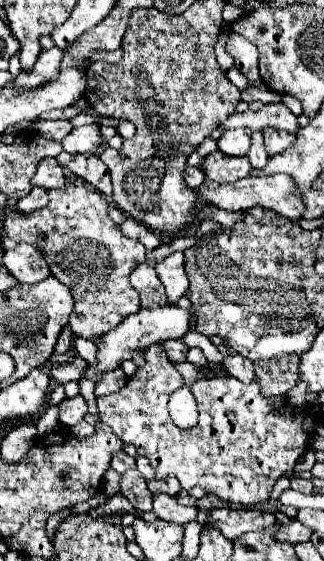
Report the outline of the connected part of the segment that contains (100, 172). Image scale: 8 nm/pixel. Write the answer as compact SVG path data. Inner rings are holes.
M62 152L56 156L60 166L66 166L76 176L90 182L96 190L100 190L104 196L112 196L112 182L110 174L106 170L106 164L96 154L68 154Z

